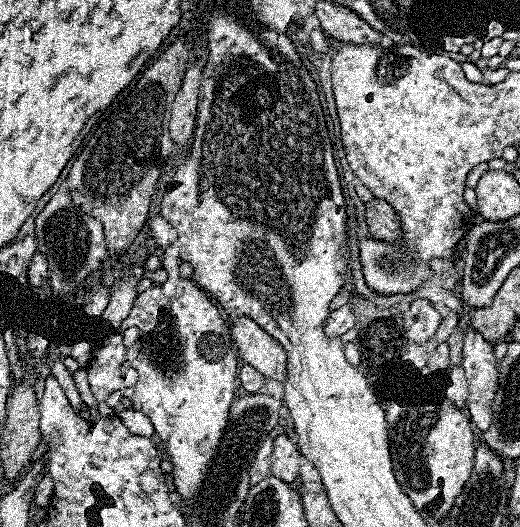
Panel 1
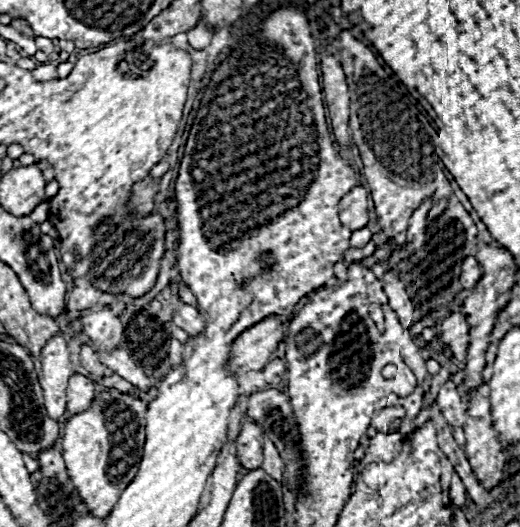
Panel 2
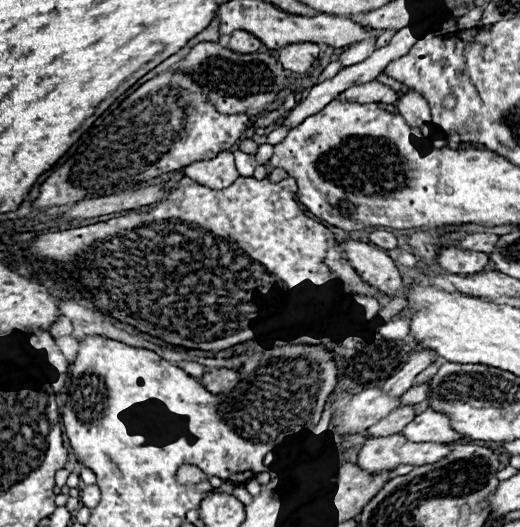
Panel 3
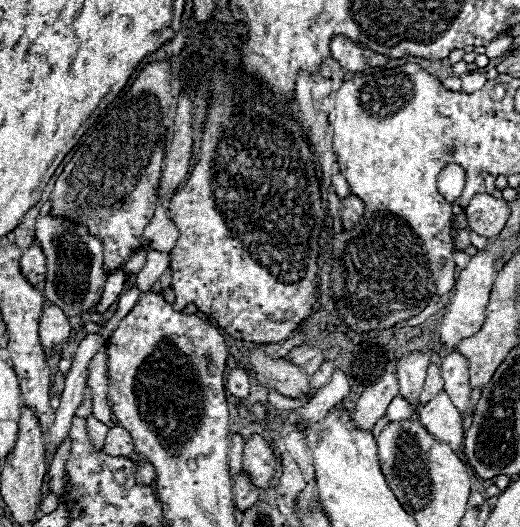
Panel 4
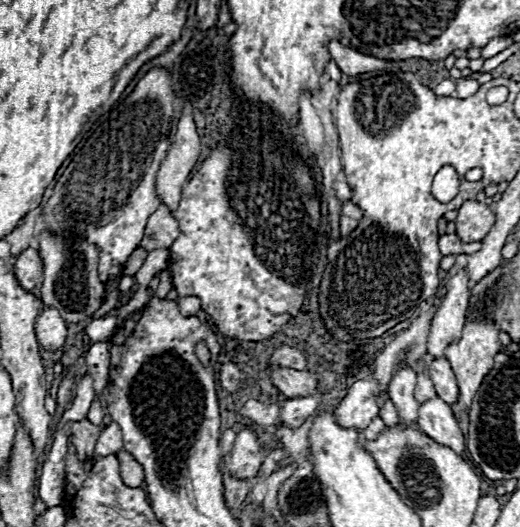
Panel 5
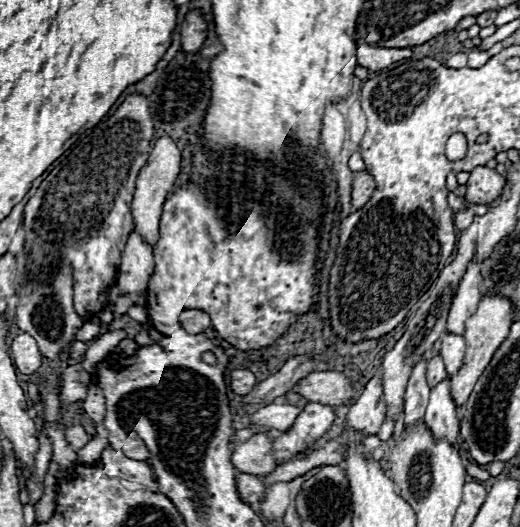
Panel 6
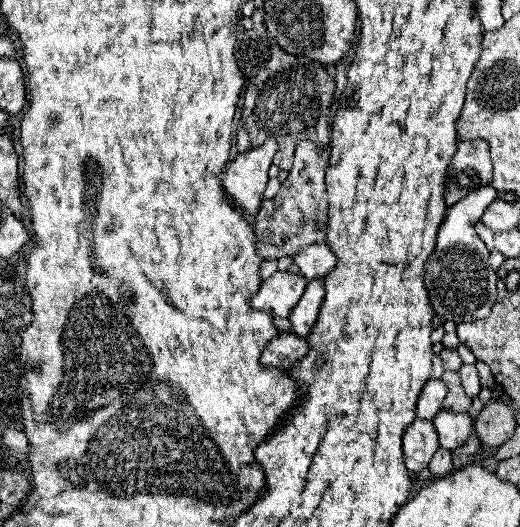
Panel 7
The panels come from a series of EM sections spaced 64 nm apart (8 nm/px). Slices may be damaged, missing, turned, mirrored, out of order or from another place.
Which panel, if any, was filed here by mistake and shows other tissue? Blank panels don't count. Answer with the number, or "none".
7

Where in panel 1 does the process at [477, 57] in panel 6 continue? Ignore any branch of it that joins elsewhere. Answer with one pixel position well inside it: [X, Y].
[494, 76]

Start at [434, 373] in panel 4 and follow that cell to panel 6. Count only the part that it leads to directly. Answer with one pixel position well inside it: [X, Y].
[436, 374]

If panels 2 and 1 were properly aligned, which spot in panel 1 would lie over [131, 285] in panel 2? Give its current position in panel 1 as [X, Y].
[388, 293]

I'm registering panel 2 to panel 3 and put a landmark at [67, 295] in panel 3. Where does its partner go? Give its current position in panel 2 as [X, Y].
[233, 51]

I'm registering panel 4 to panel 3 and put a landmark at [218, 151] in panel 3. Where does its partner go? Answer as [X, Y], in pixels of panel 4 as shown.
[145, 229]

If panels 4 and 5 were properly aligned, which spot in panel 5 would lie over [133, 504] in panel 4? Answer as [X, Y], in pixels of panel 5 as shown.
[127, 504]

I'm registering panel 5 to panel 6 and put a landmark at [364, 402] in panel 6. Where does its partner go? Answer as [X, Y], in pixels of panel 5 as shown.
[346, 404]

